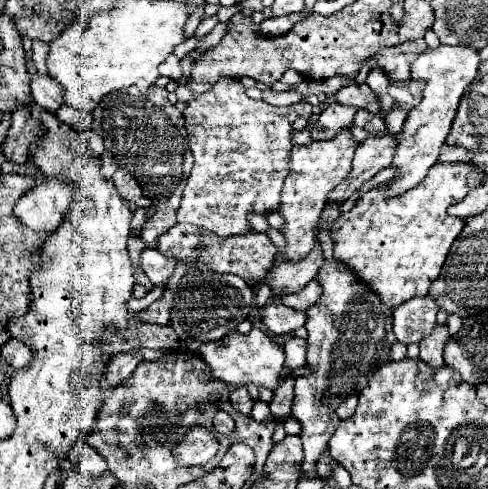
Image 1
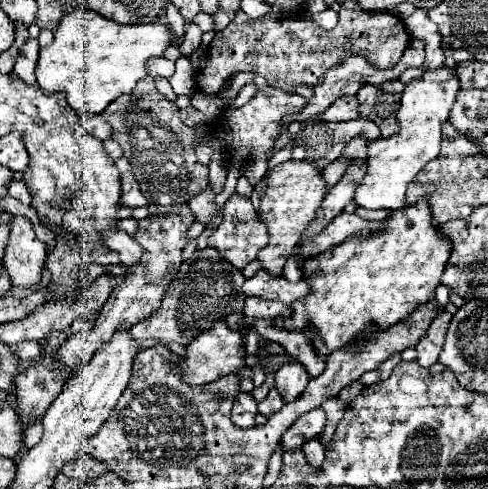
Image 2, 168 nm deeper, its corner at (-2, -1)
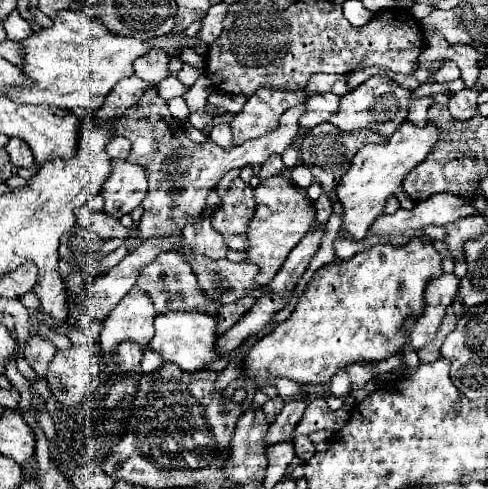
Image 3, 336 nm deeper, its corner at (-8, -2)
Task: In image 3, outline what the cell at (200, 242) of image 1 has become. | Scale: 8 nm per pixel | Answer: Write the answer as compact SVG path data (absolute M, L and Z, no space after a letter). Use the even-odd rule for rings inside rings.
M236 178L230 182L230 188L220 198L220 204L214 208L212 226L226 240L230 250L246 250L246 228L254 216L254 198L252 186Z

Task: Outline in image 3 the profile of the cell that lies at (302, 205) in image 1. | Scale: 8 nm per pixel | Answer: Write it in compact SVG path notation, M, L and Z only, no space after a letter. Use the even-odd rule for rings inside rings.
M272 176L268 180L262 180L260 186L254 190L254 202L256 202L256 212L254 218L248 222L248 250L244 250L244 256L248 262L260 268L260 272L256 274L256 284L264 286L280 270L288 252L310 230L314 222L314 206L308 200L304 200L300 192L296 192L296 188L288 182L288 178L282 176Z

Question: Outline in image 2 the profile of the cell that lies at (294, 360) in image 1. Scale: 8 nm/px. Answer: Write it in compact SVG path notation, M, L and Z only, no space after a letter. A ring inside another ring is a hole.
M296 357L286 361L276 371L276 389L280 391L280 395L284 397L286 403L294 401L304 391L308 381L310 381L310 375L308 375L306 367Z

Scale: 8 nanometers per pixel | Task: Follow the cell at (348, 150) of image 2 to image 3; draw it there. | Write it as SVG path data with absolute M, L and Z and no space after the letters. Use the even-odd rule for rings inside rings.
M322 194L316 202L314 202L314 208L316 208L316 224L318 226L324 226L328 216L332 214L332 202L328 200L326 194Z

